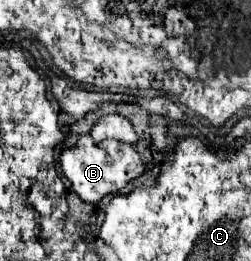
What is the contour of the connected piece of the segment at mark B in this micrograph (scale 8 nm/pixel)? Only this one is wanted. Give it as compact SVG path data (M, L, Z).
M80 135L74 147L64 149L60 157L60 165L62 165L62 173L72 183L72 189L86 203L100 203L104 195L118 193L132 179L144 173L142 159L134 147L126 143L118 143L118 141L104 141L100 145L94 145L90 135Z

